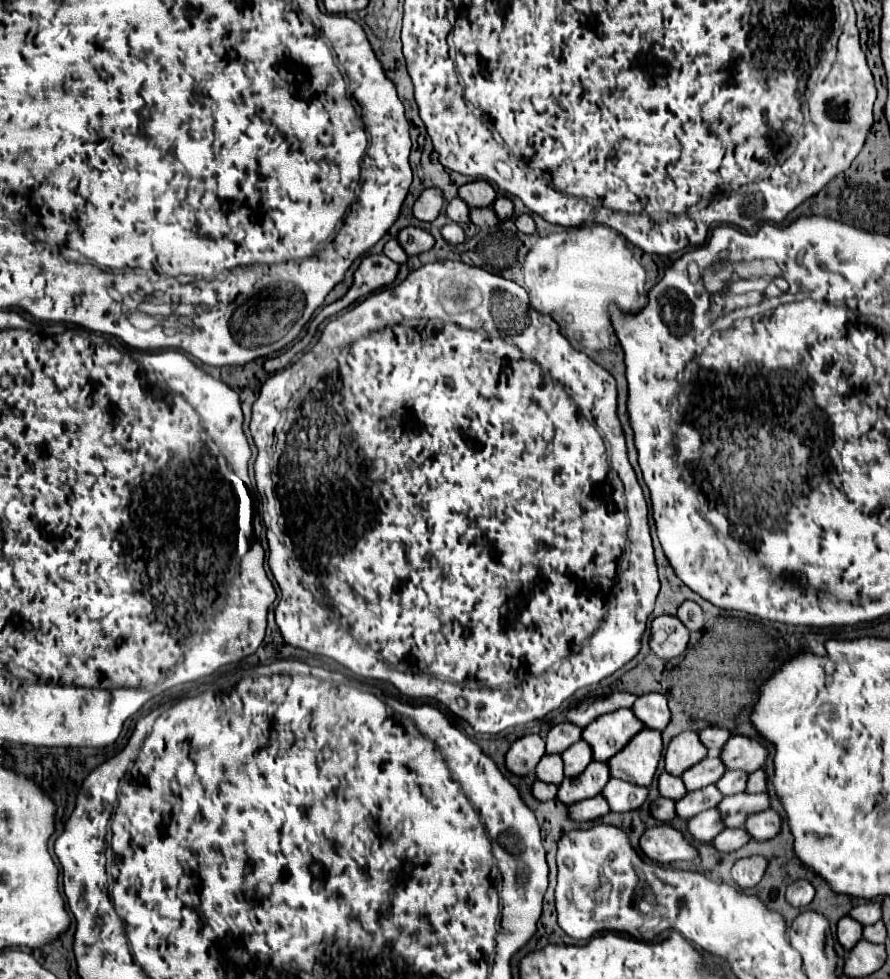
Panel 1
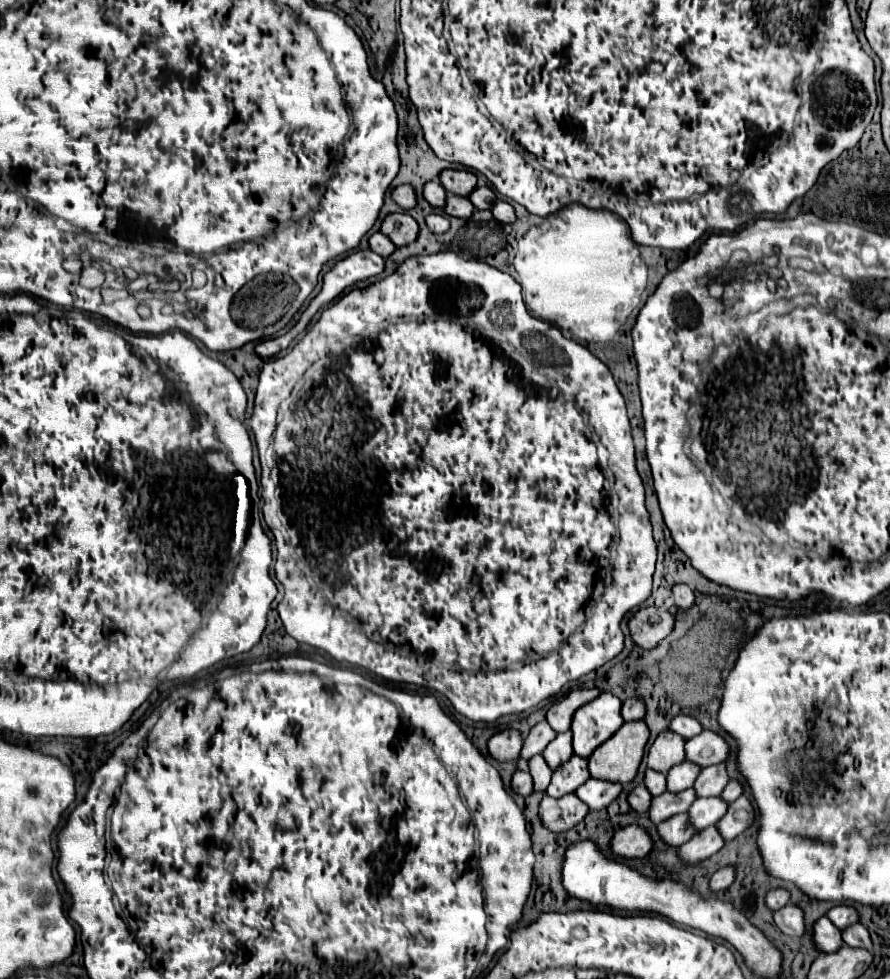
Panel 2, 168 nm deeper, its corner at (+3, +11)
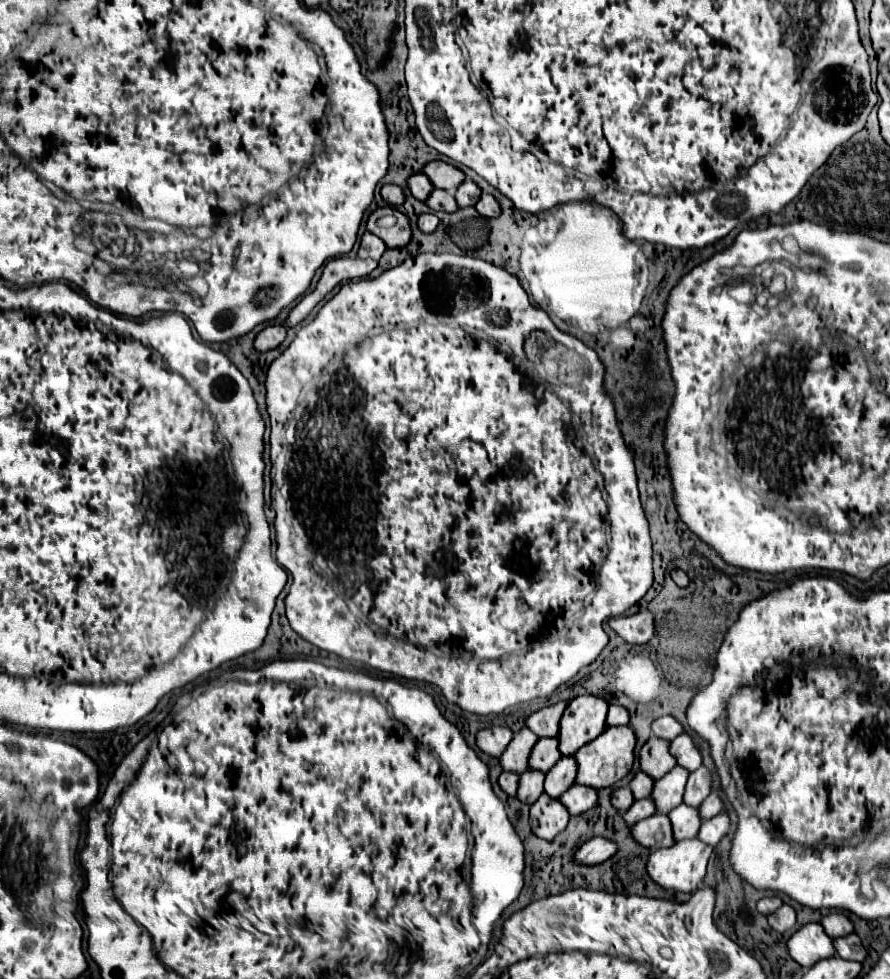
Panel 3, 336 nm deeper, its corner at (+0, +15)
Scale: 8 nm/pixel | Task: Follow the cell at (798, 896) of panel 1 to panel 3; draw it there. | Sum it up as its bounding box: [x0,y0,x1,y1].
[757,896,783,916]

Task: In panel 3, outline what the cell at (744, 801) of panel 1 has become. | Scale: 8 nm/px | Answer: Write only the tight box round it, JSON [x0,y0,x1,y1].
[669,804,701,842]

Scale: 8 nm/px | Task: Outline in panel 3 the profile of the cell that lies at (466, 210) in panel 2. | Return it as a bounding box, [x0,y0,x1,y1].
[425,188,457,212]

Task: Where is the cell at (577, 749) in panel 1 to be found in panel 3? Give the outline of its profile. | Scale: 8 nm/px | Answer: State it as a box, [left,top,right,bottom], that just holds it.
[529,738,561,772]

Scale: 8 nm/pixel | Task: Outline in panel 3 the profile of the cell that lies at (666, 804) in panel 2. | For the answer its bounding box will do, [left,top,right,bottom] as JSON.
[621,798,655,826]

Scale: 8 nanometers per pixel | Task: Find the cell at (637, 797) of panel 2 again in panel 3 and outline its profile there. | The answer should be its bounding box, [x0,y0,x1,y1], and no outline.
[611,788,633,812]

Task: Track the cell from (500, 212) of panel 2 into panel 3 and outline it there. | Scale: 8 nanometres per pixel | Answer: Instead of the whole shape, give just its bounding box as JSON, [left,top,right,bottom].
[475,194,501,218]

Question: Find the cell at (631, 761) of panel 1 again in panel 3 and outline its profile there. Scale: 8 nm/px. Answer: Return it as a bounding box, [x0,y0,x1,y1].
[573,726,635,788]

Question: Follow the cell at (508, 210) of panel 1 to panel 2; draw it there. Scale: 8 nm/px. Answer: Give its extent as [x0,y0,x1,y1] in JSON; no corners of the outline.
[468,186,496,210]

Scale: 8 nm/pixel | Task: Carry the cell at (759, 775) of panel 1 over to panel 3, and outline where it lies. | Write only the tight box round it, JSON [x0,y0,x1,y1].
[699,792,723,820]

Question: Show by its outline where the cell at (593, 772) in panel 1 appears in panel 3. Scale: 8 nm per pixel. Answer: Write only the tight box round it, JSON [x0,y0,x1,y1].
[545,756,577,798]

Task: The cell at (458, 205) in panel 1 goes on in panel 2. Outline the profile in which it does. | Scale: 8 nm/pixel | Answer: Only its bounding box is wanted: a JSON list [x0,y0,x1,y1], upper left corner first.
[424,182,446,208]

